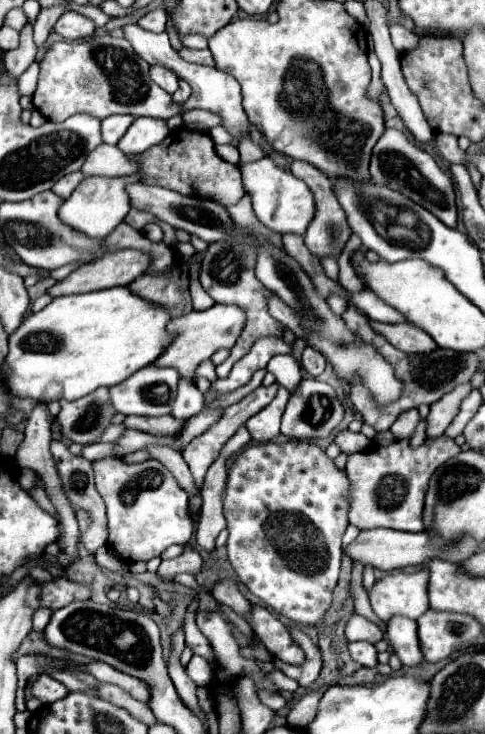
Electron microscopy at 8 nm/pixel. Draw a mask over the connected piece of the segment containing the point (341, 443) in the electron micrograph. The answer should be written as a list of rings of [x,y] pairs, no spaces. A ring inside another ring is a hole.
[[[343,430],[343,432],[337,434],[335,444],[341,448],[341,452],[353,454],[353,452],[363,452],[365,448],[369,448],[371,446],[371,440],[365,438],[363,434],[355,434],[355,432]]]

